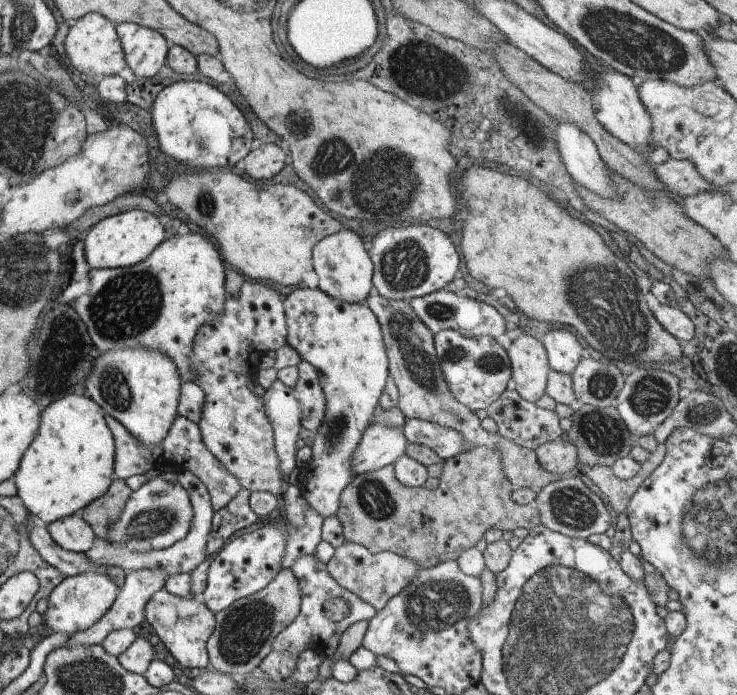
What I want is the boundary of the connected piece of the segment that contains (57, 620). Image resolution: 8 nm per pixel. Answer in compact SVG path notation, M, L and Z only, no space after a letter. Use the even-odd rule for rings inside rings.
M86 572L86 574L67 577L48 596L48 609L43 615L43 621L53 632L68 634L70 637L96 624L96 621L111 610L118 596L118 586L107 574Z

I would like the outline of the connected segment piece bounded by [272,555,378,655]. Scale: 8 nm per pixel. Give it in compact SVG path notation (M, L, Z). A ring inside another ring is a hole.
M314 555L300 556L298 560L290 567L290 570L295 573L296 578L300 582L302 589L303 602L300 603L300 614L294 623L289 624L280 634L276 636L275 644L272 644L272 651L280 650L280 652L290 652L290 654L299 655L302 651L314 649L323 654L325 648L328 646L328 640L338 634L340 636L346 632L348 627L359 621L369 621L378 612L372 604L364 602L362 598L356 596L355 593L345 589L328 572L327 564L322 563ZM334 598L342 598L350 604L350 614L339 622L332 622L326 614L324 614L324 604L328 600Z

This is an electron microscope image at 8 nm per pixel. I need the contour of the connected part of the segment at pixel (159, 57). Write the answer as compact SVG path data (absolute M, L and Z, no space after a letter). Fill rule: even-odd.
M122 22L119 36L123 41L130 78L152 78L166 64L169 42L160 32L134 22Z

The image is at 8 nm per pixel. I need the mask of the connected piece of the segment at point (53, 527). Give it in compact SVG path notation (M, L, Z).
M81 513L54 520L52 524L48 524L46 527L56 544L72 552L88 552L95 543L95 532L91 525L84 520Z

